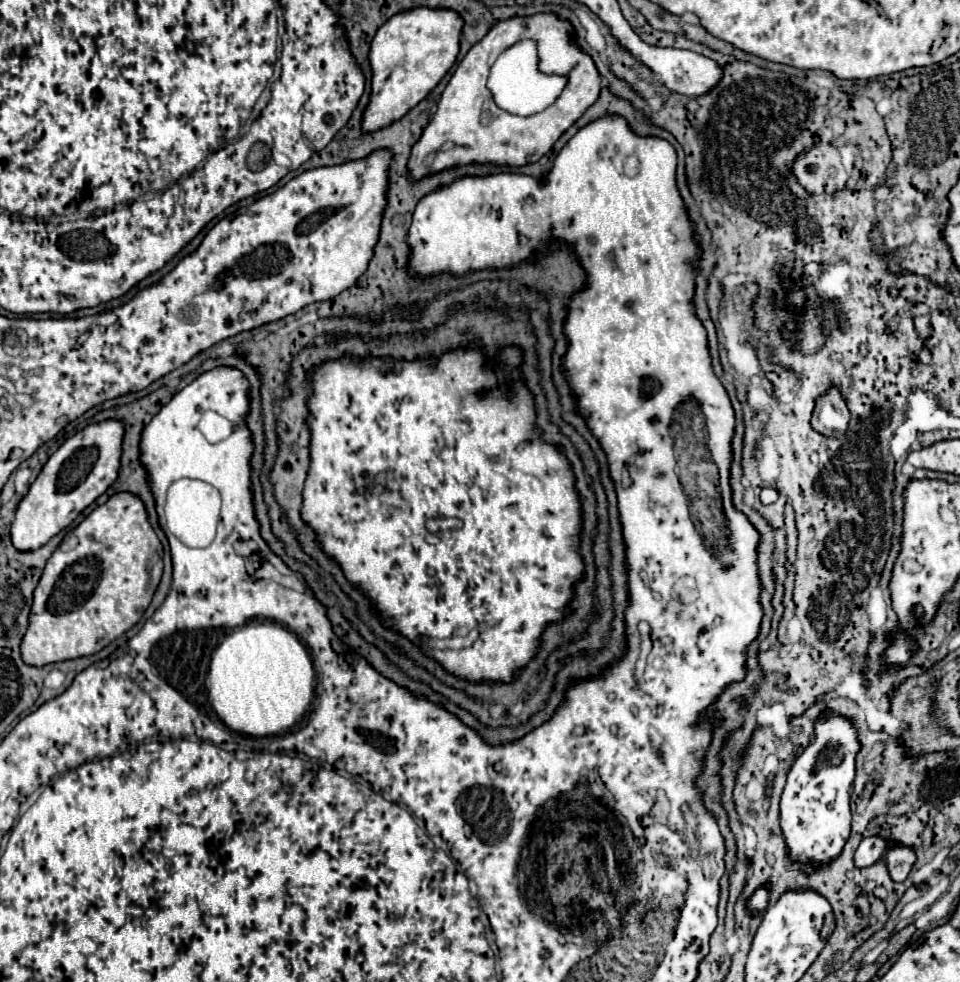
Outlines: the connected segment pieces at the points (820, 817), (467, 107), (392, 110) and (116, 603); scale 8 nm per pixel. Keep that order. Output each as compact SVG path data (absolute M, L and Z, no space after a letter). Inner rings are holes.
M825 707L815 721L813 741L795 759L787 775L787 785L779 803L779 825L787 845L787 859L799 863L805 875L833 863L851 835L851 787L859 751L861 743L855 721L845 715L835 715Z
M539 13L525 19L513 17L497 23L477 45L473 45L473 49L469 49L449 79L445 91L441 93L437 113L429 119L421 137L411 147L411 157L407 163L409 177L413 181L421 181L439 171L463 167L469 163L521 167L539 161L599 97L601 77L595 69L593 59L577 49L571 31L573 27L567 21L561 21L549 13ZM525 39L533 39L537 43L539 71L545 71L547 75L567 77L567 85L561 97L557 97L549 109L535 113L533 117L517 117L505 113L495 105L487 89L487 77L493 61L497 61L505 49Z
M413 9L385 21L369 47L371 95L363 111L361 131L373 133L399 121L443 79L459 53L463 19L453 11Z
M115 493L107 503L89 513L49 557L33 595L29 629L21 643L27 665L47 665L83 655L93 655L129 631L145 613L163 573L163 547L147 519L145 505L133 493Z

